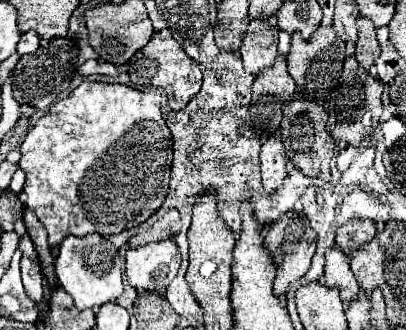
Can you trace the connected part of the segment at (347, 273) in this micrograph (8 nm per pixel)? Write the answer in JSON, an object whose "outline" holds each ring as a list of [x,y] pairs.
{"outline":[[[332,246],[326,250],[324,284],[332,286],[332,288],[336,286],[340,290],[342,300],[352,300],[360,292],[360,286],[350,270],[350,264],[348,264],[348,256],[338,246]]]}

